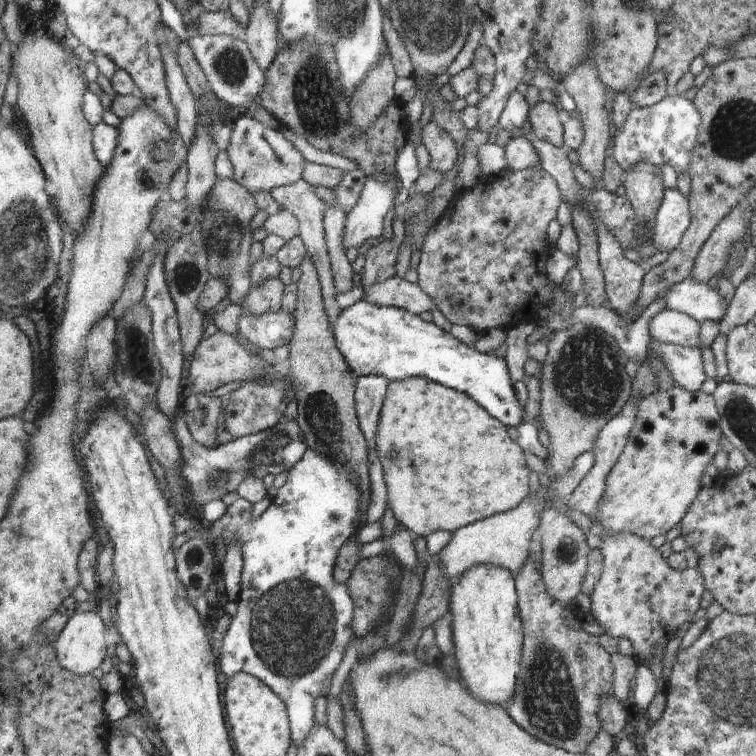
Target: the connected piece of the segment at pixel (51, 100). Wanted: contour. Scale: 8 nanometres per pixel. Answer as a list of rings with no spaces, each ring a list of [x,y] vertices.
[[[32,33],[24,34],[13,51],[13,74],[17,78],[18,96],[16,104],[17,117],[26,122],[30,130],[30,144],[35,157],[47,172],[48,180],[56,186],[56,204],[63,212],[65,221],[73,230],[74,237],[78,236],[87,226],[88,216],[91,218],[91,202],[94,198],[95,184],[103,177],[105,166],[95,155],[94,127],[82,114],[82,96],[86,90],[86,80],[80,68],[70,60],[70,54],[62,50],[52,36],[34,36]]]

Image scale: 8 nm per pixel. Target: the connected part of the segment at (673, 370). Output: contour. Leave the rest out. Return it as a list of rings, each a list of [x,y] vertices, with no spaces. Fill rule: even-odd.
[[[650,341],[649,352],[662,360],[676,386],[688,392],[696,392],[704,384],[707,377],[700,348]]]

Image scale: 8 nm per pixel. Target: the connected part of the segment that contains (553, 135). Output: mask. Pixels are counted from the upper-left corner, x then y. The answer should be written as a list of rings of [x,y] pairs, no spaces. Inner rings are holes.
[[[540,101],[532,110],[529,110],[531,133],[537,139],[549,142],[556,147],[563,147],[562,124],[558,120],[558,110],[550,102]]]

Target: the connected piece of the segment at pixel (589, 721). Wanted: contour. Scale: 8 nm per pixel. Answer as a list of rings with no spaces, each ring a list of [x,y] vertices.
[[[525,560],[516,575],[515,588],[520,588],[520,616],[524,616],[524,668],[515,684],[515,695],[507,702],[507,712],[533,737],[569,753],[584,753],[602,730],[600,710],[603,701],[613,694],[613,664],[600,644],[599,637],[588,634],[560,601],[549,595],[541,575],[541,560]]]

